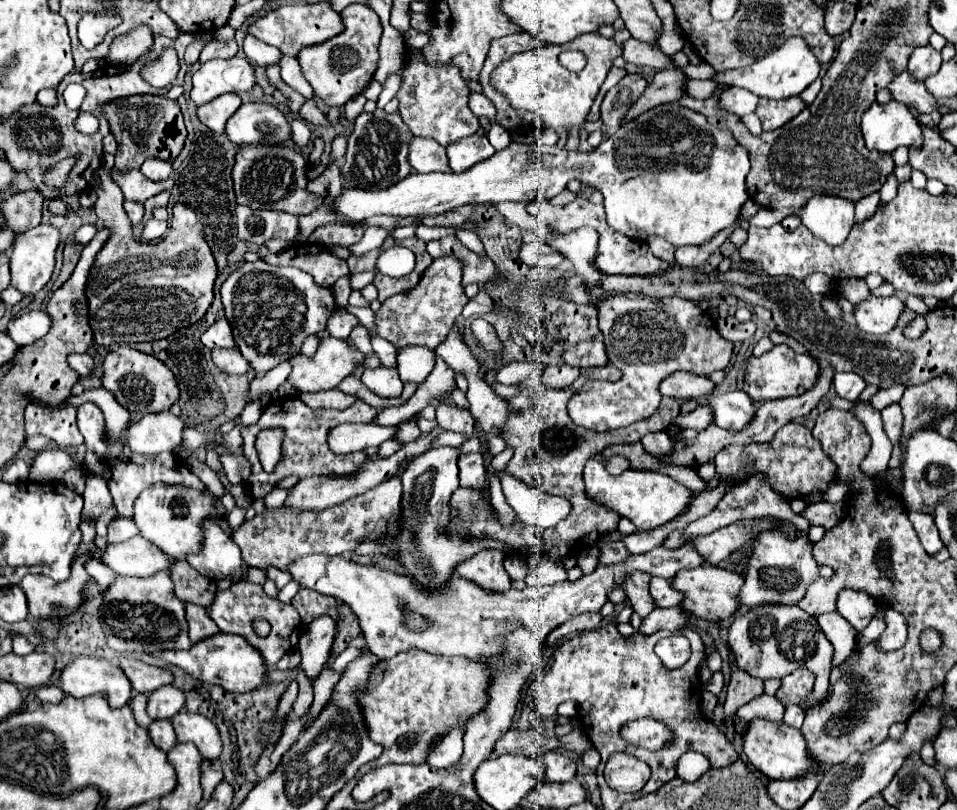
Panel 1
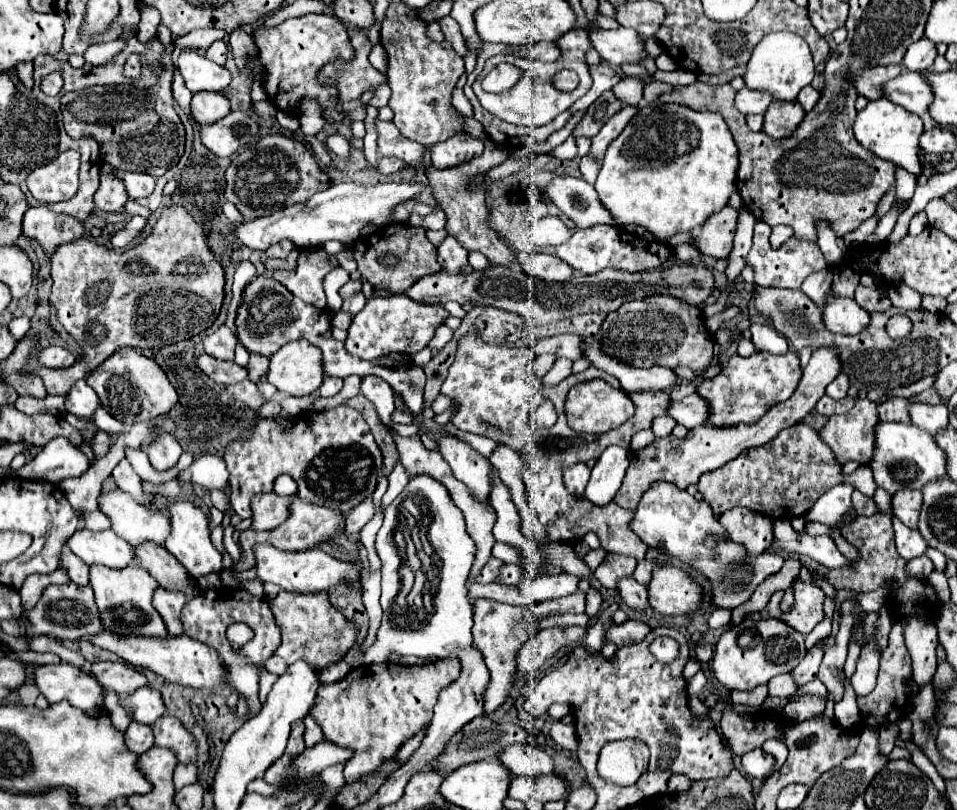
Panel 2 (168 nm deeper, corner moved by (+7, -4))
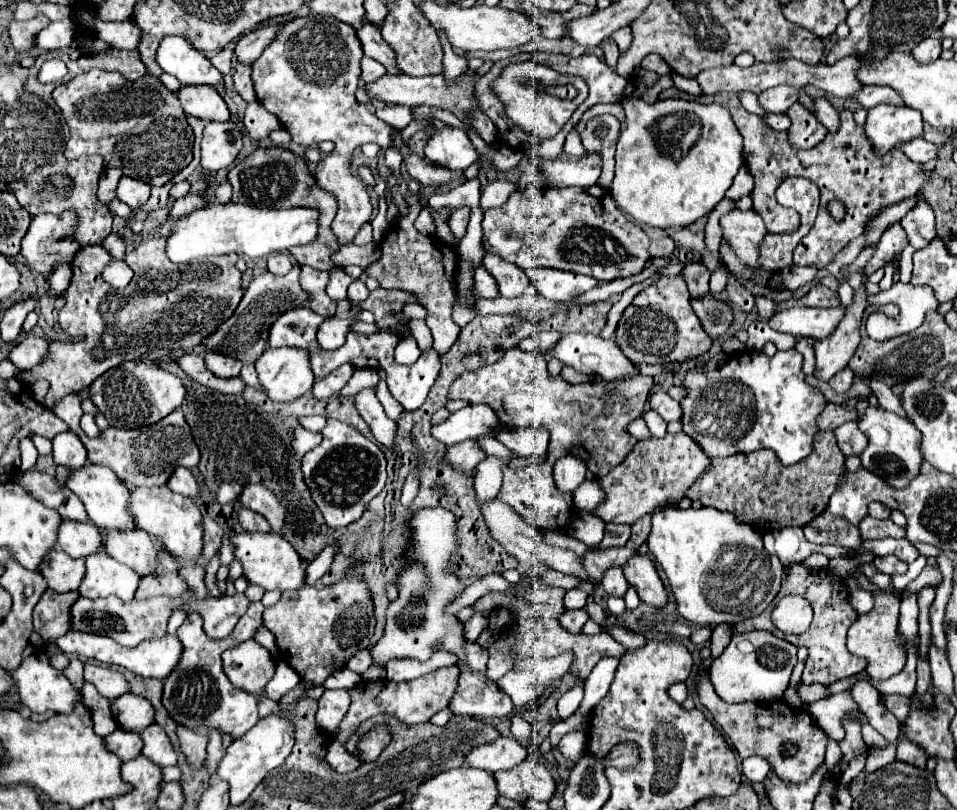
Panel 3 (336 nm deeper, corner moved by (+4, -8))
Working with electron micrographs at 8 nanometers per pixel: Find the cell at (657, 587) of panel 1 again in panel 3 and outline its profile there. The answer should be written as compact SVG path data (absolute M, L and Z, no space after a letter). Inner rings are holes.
M608 569L608 573L604 575L602 587L606 589L606 593L610 597L624 597L628 591L628 581L624 577L622 569Z

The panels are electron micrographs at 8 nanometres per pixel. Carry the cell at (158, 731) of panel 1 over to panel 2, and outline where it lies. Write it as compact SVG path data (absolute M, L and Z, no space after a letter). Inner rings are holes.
M131 721L123 735L125 735L125 745L137 755L141 755L153 747L153 731L147 725Z

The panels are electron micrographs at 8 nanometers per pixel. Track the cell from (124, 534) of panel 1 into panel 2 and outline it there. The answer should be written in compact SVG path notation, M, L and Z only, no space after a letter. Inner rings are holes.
M85 511L83 523L87 529L109 529L109 519L101 511Z

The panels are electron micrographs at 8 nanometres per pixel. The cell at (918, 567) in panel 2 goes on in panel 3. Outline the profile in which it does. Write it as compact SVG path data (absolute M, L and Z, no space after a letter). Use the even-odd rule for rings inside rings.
M886 555L886 557L876 557L872 563L874 563L874 567L876 567L878 571L888 573L888 575L894 575L894 573L904 575L904 573L908 571L908 565L904 565L900 559L896 559L896 557L892 557L892 555Z

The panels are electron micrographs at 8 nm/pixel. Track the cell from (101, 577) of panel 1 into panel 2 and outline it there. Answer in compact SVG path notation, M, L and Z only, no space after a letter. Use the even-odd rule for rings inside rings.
M67 547L61 549L61 559L59 559L59 565L61 569L67 571L69 579L75 583L75 585L89 585L89 565L85 565L77 555L69 553Z

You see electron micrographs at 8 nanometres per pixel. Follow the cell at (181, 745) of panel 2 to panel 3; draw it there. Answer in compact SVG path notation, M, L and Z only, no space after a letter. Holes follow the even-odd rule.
M158 723L150 725L140 735L142 735L142 741L144 741L142 755L146 755L152 761L156 761L160 767L170 767L170 765L178 763L178 755L174 751L166 731Z

